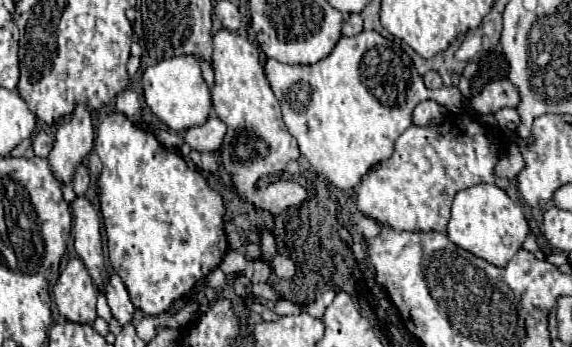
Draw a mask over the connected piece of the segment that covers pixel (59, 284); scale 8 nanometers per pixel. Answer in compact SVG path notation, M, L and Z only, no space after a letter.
M77 258L69 260L69 264L65 266L65 270L61 272L59 280L53 286L53 298L59 314L67 322L89 326L95 322L97 288L81 260Z

